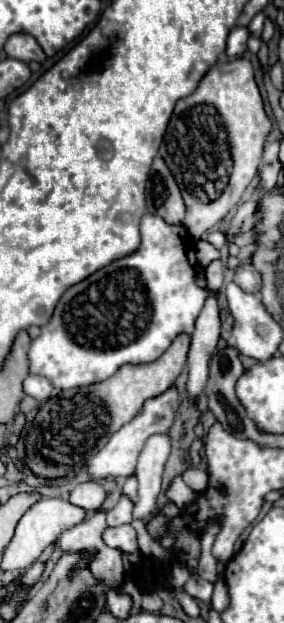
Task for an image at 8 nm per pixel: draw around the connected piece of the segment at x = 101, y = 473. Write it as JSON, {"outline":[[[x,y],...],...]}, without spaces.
{"outline":[[[170,385],[162,395],[148,399],[142,407],[142,411],[130,421],[126,423],[122,429],[118,429],[118,433],[114,433],[110,437],[110,441],[88,461],[88,469],[94,477],[102,479],[102,477],[130,477],[134,475],[134,467],[138,463],[138,455],[142,453],[142,447],[146,443],[146,439],[150,439],[150,435],[166,435],[174,423],[176,411],[180,407],[180,391],[176,385]]]}

